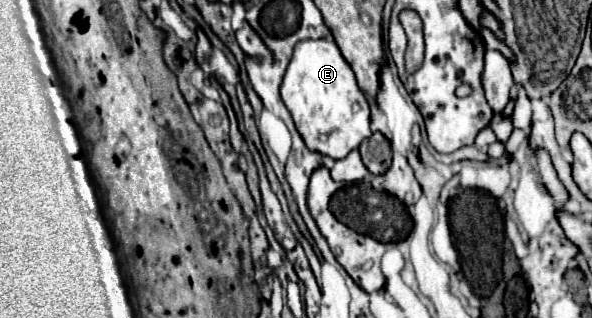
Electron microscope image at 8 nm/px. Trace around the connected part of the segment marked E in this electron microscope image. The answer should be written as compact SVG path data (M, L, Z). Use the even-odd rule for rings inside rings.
M301 40L295 46L293 58L287 66L283 84L281 84L281 98L295 120L295 126L311 152L319 152L321 156L331 156L333 160L345 158L351 150L359 148L359 144L371 136L369 130L369 102L363 90L357 86L355 74L351 66L341 56L335 42L329 40Z

